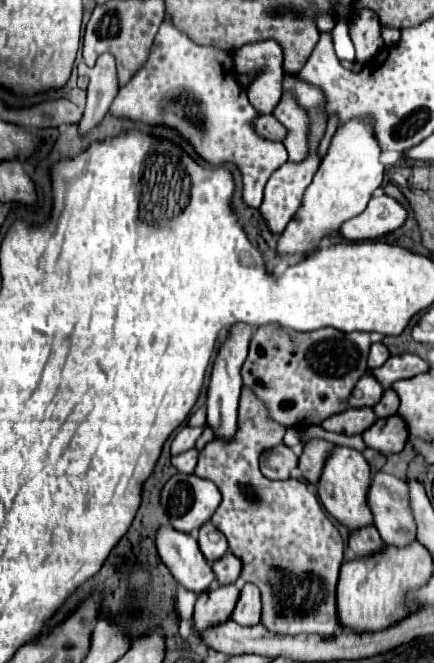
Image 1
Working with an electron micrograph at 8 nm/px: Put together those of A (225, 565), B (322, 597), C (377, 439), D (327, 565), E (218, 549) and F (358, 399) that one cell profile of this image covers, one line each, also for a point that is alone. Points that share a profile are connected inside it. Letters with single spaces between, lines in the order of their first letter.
A
B D
C
E
F

